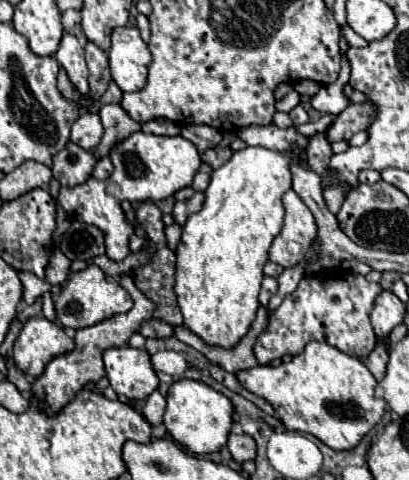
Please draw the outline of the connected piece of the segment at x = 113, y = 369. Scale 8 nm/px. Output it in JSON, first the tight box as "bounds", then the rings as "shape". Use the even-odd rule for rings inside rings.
{"bounds":[104,349,158,401],"shape":[[[108,349],[104,353],[104,367],[112,389],[132,401],[146,399],[158,389],[158,377],[146,349]]]}

